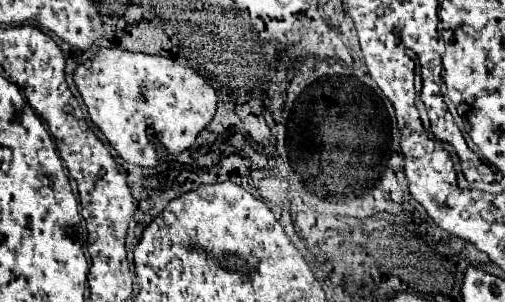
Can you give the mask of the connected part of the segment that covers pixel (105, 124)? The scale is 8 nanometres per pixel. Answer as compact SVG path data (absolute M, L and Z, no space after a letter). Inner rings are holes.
M103 49L95 63L87 61L77 67L75 83L89 109L91 121L103 131L117 155L127 163L141 167L157 167L159 157L175 159L181 151L191 149L197 135L207 127L217 109L217 95L205 77L201 77L195 69L179 65L173 59L161 55Z

